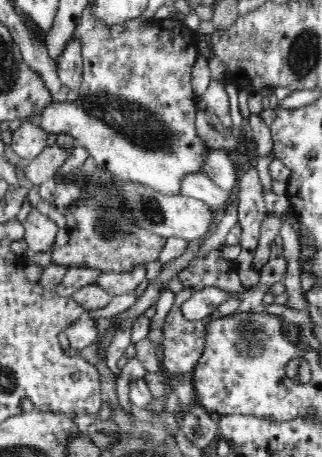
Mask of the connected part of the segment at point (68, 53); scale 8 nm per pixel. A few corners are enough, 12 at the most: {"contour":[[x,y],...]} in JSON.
{"contour":[[80,39],[68,40],[55,61],[61,86],[83,80]]}

